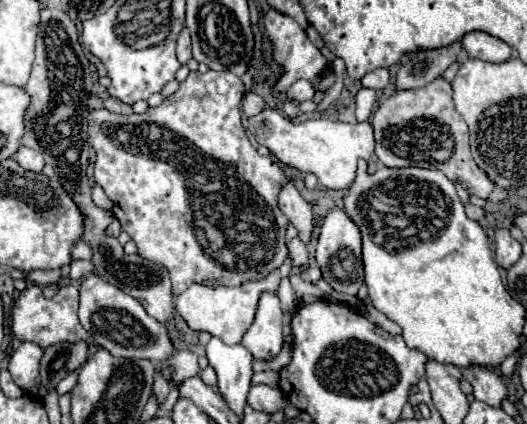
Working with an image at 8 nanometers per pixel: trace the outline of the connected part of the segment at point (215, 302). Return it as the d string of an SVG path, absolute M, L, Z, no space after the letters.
M274 270L264 280L244 282L234 288L228 288L228 286L210 288L210 286L194 284L176 298L176 310L182 314L182 318L188 322L192 330L210 332L212 336L224 340L226 344L240 344L244 338L244 332L248 332L256 316L256 304L260 302L260 292L278 292L278 286L280 286L278 270Z

